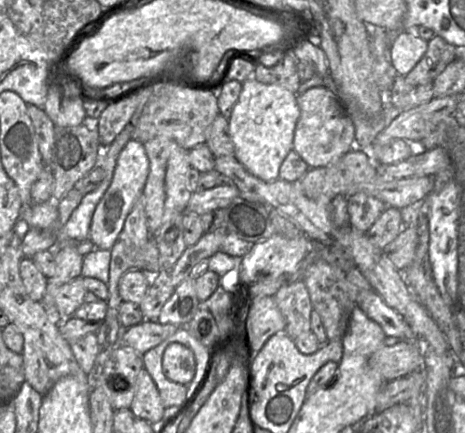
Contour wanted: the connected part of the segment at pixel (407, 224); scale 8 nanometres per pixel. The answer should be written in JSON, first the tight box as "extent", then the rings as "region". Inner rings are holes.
{"extent":[383,197,427,272],"region":[[[427,197],[401,208],[400,212],[402,229],[397,237],[383,249],[384,254],[399,272],[403,271],[414,258],[418,245],[418,217],[423,212],[427,215]]]}

